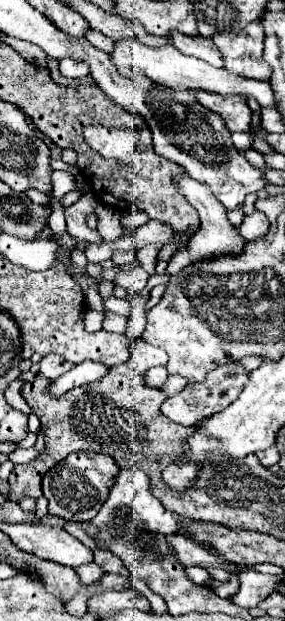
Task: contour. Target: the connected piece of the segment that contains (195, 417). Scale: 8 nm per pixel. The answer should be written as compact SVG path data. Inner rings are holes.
M226 363L224 367L218 367L216 371L212 371L212 375L208 375L208 379L204 379L204 383L190 383L184 387L182 393L166 399L162 403L162 413L178 425L196 427L196 423L200 423L200 419L210 419L214 413L228 407L228 403L232 403L232 399L236 399L236 395L240 393L240 387L244 387L244 383L248 383L248 371L240 363Z

